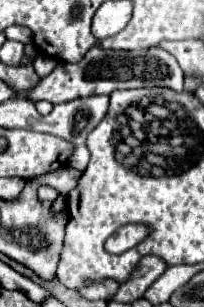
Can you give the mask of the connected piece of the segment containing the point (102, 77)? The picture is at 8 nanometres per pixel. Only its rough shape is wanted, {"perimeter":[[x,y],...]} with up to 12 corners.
{"perimeter":[[159,46],[59,62],[31,92],[51,104],[161,86],[183,70]]}

